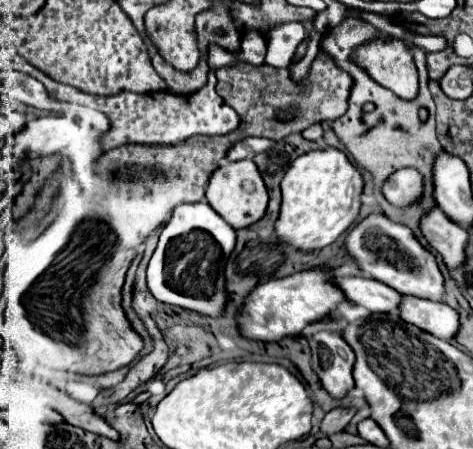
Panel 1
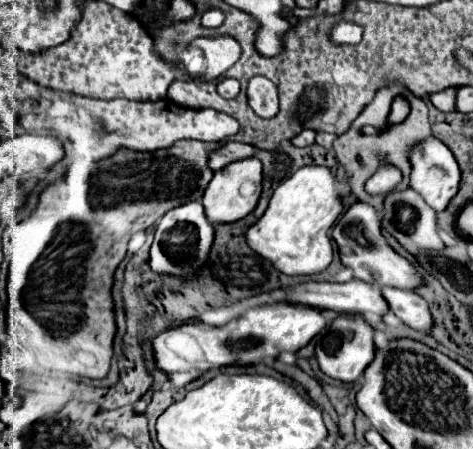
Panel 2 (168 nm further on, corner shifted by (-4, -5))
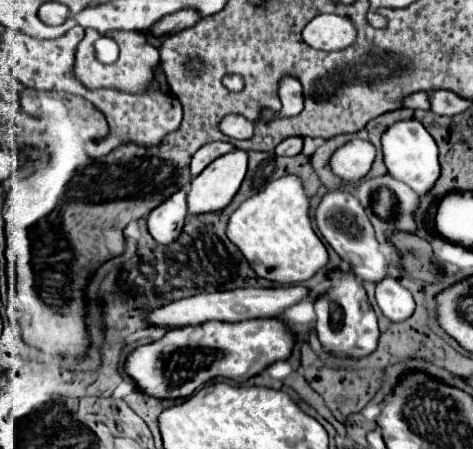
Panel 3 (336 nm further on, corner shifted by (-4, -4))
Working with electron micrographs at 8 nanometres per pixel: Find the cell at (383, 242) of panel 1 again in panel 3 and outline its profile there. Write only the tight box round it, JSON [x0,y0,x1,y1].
[316,191,386,283]

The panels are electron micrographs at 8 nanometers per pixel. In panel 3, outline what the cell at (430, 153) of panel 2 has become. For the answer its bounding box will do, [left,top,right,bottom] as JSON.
[382,121,440,197]

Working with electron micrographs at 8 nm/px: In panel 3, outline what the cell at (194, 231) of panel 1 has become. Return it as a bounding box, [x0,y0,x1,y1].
[148,189,188,245]

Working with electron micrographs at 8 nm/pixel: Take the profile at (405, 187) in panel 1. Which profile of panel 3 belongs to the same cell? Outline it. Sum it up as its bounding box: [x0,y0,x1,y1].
[330,139,376,181]

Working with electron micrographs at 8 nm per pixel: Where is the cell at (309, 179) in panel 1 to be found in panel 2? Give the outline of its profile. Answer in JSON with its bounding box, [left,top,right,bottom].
[246,166,344,276]

